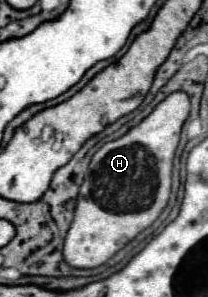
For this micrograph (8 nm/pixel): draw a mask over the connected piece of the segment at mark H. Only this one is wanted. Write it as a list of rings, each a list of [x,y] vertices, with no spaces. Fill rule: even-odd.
[[[172,92],[140,124],[96,150],[64,240],[62,254],[70,266],[96,268],[104,264],[160,216],[170,196],[172,160],[188,114],[190,100],[186,92]]]

